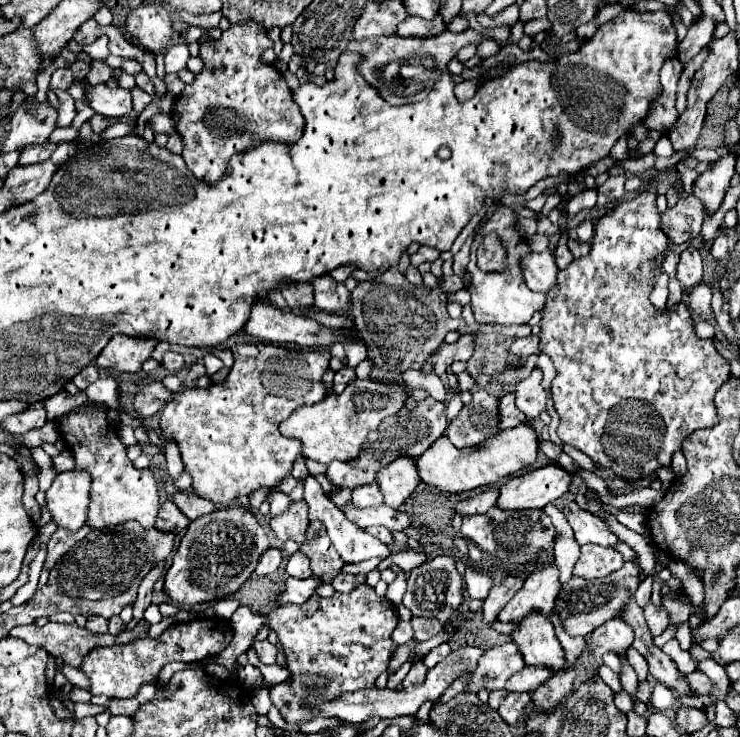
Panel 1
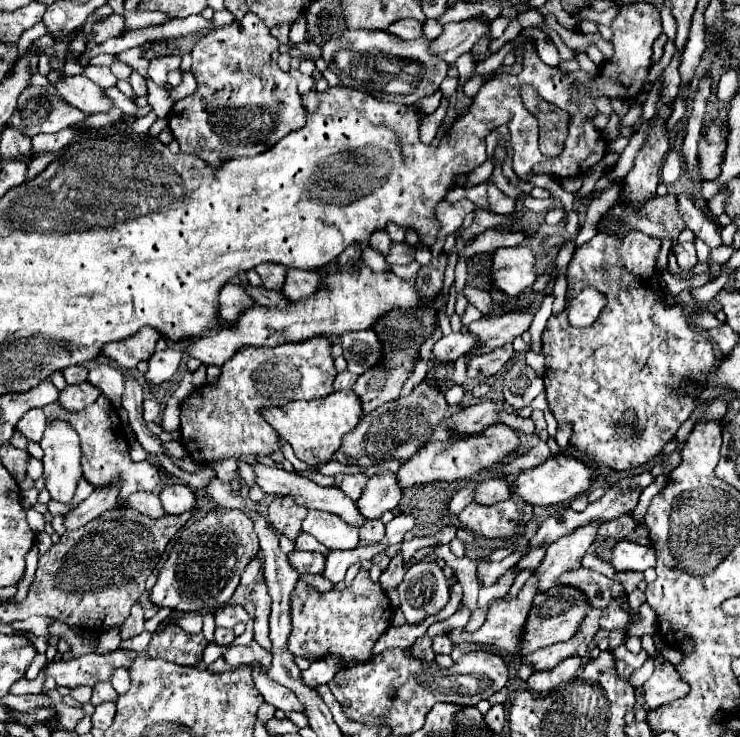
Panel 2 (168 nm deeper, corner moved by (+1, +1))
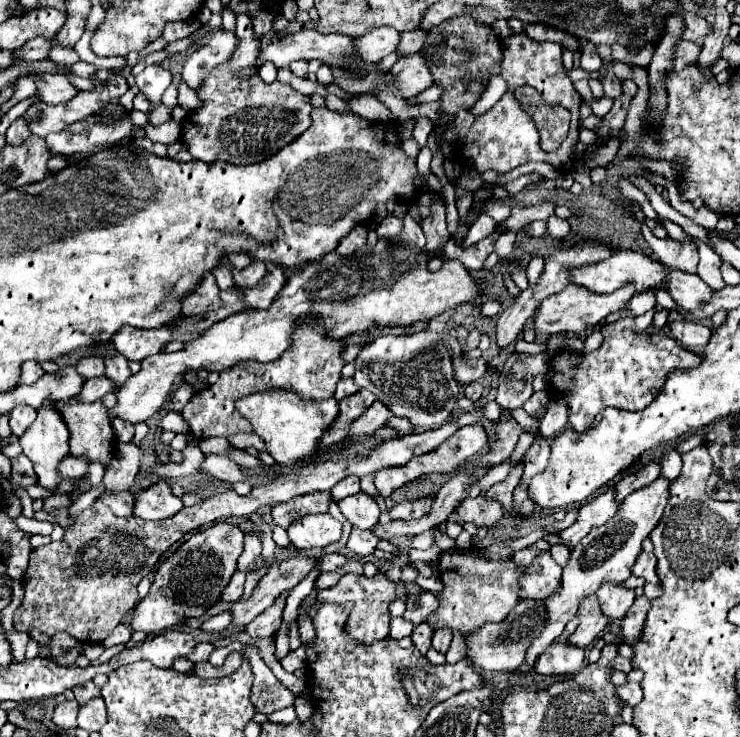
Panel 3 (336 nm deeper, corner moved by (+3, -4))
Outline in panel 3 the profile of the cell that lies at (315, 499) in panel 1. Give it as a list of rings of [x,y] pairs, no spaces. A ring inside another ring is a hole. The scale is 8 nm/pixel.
[[[330,513],[306,515],[304,519],[292,523],[286,531],[296,549],[324,549],[340,539],[342,525]]]

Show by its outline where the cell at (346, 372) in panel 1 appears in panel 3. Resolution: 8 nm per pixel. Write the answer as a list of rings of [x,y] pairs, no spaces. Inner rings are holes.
[[[340,379],[338,385],[336,385],[336,393],[334,393],[334,397],[340,401],[340,399],[344,399],[344,397],[354,395],[356,391],[358,391],[358,385],[354,383],[354,379]]]

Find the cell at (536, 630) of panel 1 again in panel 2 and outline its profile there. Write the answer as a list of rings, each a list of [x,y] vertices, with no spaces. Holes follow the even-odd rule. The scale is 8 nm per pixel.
[[[530,578],[518,596],[510,602],[492,604],[488,612],[488,620],[476,632],[464,632],[462,628],[450,630],[448,636],[454,644],[458,642],[482,642],[488,646],[496,646],[506,650],[508,654],[518,654],[518,642],[522,642],[522,622],[526,622],[526,614],[530,614],[530,606],[534,602],[536,578]]]

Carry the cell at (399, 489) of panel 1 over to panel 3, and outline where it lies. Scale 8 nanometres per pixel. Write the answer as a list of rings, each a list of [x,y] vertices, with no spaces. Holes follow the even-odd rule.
[[[356,493],[348,499],[338,501],[342,515],[356,527],[356,529],[372,529],[378,523],[380,509],[376,501],[368,493]]]

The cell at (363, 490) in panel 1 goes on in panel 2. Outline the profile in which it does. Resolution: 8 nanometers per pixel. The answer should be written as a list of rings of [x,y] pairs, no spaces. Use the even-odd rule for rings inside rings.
[[[354,474],[354,476],[346,476],[344,482],[342,482],[342,490],[346,496],[350,496],[354,502],[362,496],[362,490],[366,488],[366,482],[368,482],[368,476],[364,474]]]

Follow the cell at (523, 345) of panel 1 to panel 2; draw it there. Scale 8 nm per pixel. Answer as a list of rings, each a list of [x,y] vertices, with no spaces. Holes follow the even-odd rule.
[[[500,346],[490,354],[472,358],[468,364],[468,378],[482,378],[482,376],[494,376],[498,374],[506,362],[510,362],[510,358],[514,356],[512,346]]]

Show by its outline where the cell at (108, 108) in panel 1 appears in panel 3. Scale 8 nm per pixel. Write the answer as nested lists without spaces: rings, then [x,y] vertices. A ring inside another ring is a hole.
[[[42,73],[42,75],[34,75],[36,77],[36,91],[40,95],[40,99],[48,105],[58,105],[58,103],[66,103],[70,101],[78,91],[68,83],[66,75],[50,75],[50,73]]]

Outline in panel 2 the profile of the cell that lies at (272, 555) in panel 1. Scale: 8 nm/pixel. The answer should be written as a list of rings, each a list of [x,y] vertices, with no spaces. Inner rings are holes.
[[[256,556],[256,558],[252,558],[250,564],[246,566],[240,584],[242,584],[242,586],[250,586],[250,584],[254,584],[254,582],[260,578],[260,572],[262,572],[262,558]]]

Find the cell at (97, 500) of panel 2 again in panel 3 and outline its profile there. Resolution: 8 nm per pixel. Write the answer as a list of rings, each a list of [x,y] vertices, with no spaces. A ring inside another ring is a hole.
[[[118,443],[116,455],[112,457],[112,463],[106,467],[104,475],[104,487],[112,493],[128,491],[134,485],[136,473],[140,469],[142,451],[136,443]]]

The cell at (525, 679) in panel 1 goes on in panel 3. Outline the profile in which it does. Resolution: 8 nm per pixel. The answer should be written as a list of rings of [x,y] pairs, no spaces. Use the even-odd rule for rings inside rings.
[[[588,595],[580,607],[578,607],[578,619],[580,625],[578,629],[570,635],[570,641],[578,647],[588,647],[592,645],[596,639],[600,639],[602,631],[608,625],[608,619],[604,619],[602,611],[600,611],[600,603],[596,599],[596,595]]]

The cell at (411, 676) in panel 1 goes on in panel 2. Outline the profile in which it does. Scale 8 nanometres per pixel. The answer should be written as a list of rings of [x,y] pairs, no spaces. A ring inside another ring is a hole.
[[[420,636],[414,646],[412,646],[412,656],[422,660],[422,662],[434,662],[434,652],[432,652],[432,640],[426,636]]]

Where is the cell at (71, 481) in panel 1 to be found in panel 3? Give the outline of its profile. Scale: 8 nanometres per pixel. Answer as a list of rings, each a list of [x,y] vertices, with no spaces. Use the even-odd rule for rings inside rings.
[[[44,403],[44,407],[38,409],[38,417],[32,423],[32,427],[28,427],[28,431],[20,437],[20,445],[22,445],[22,453],[34,463],[34,471],[38,473],[38,483],[44,485],[46,489],[56,489],[60,485],[60,475],[58,475],[58,463],[68,455],[68,427],[60,415],[60,411],[56,411],[56,403]]]

